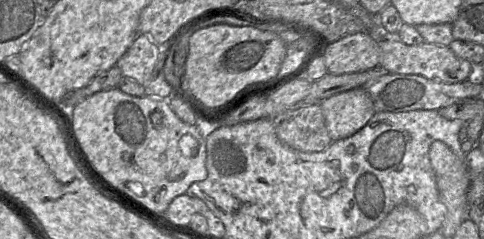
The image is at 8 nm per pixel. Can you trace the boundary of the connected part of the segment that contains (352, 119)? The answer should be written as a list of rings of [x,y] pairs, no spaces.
[[[362,87],[335,94],[320,106],[332,141],[354,135],[375,114],[373,101]]]

